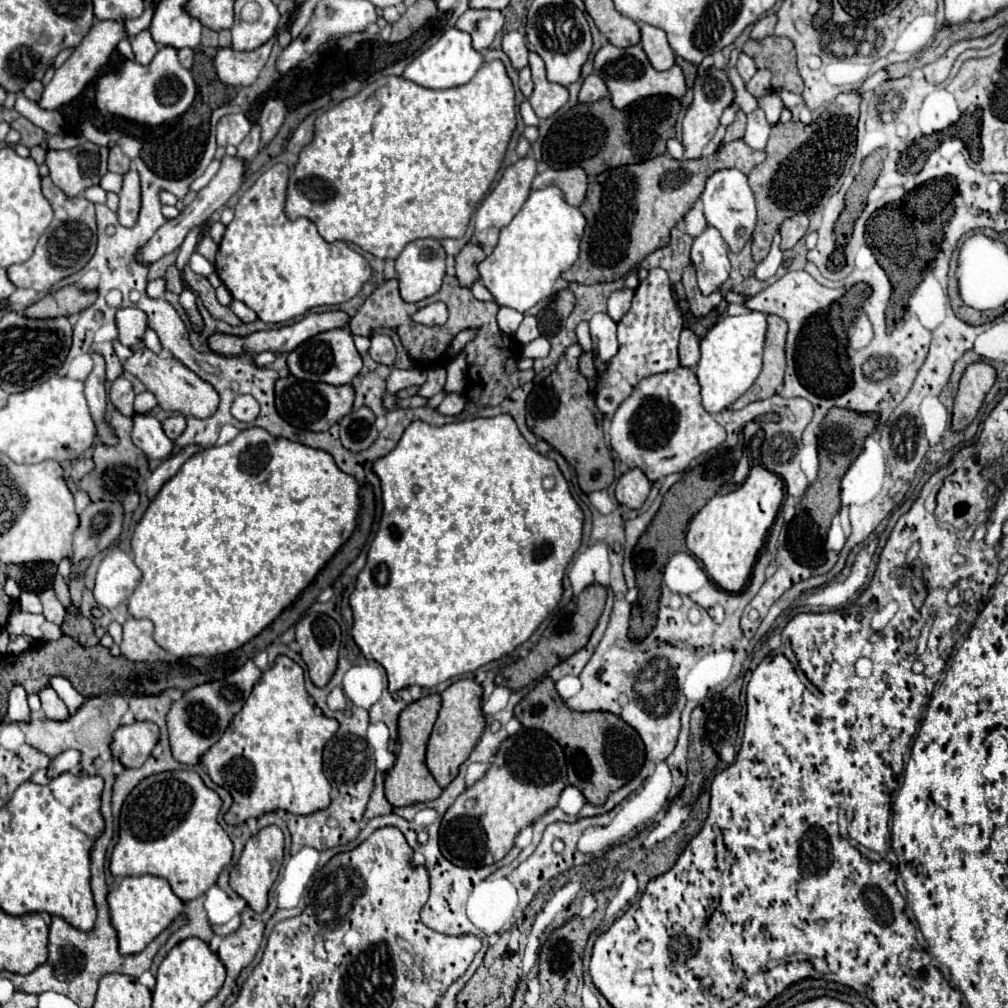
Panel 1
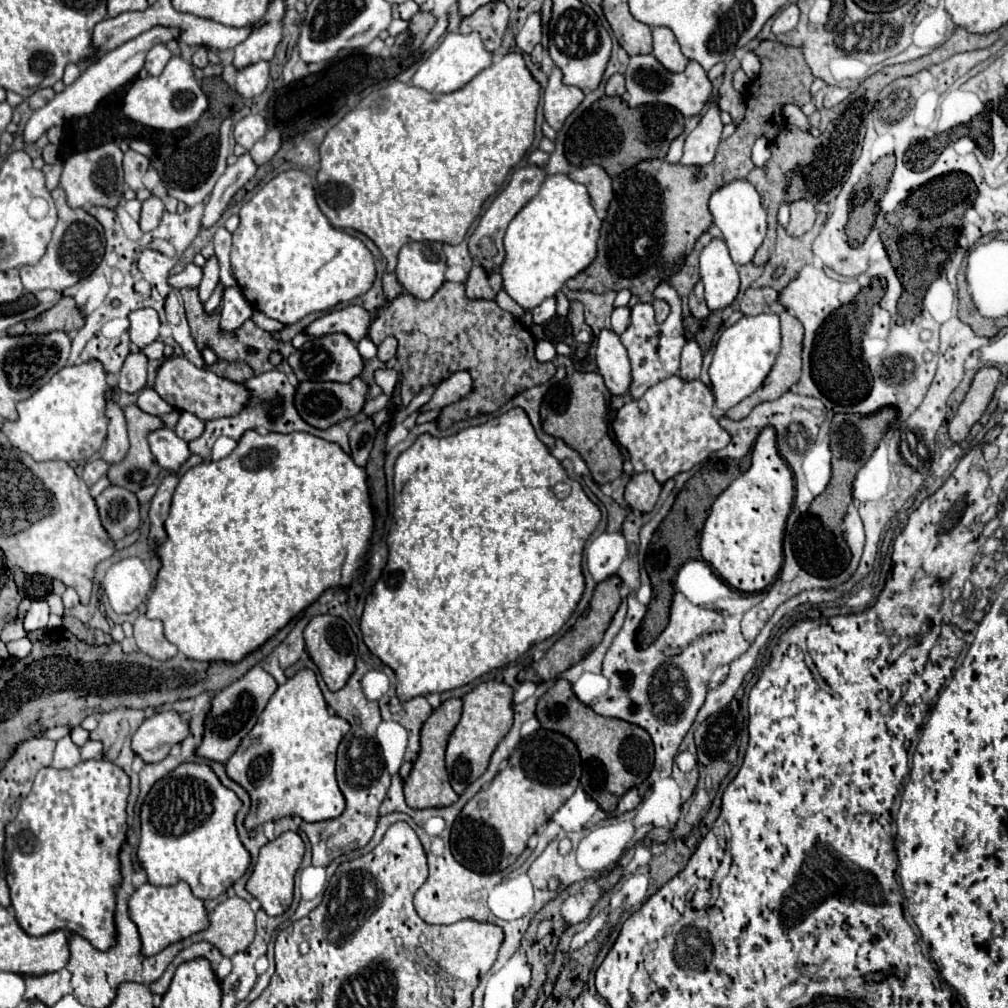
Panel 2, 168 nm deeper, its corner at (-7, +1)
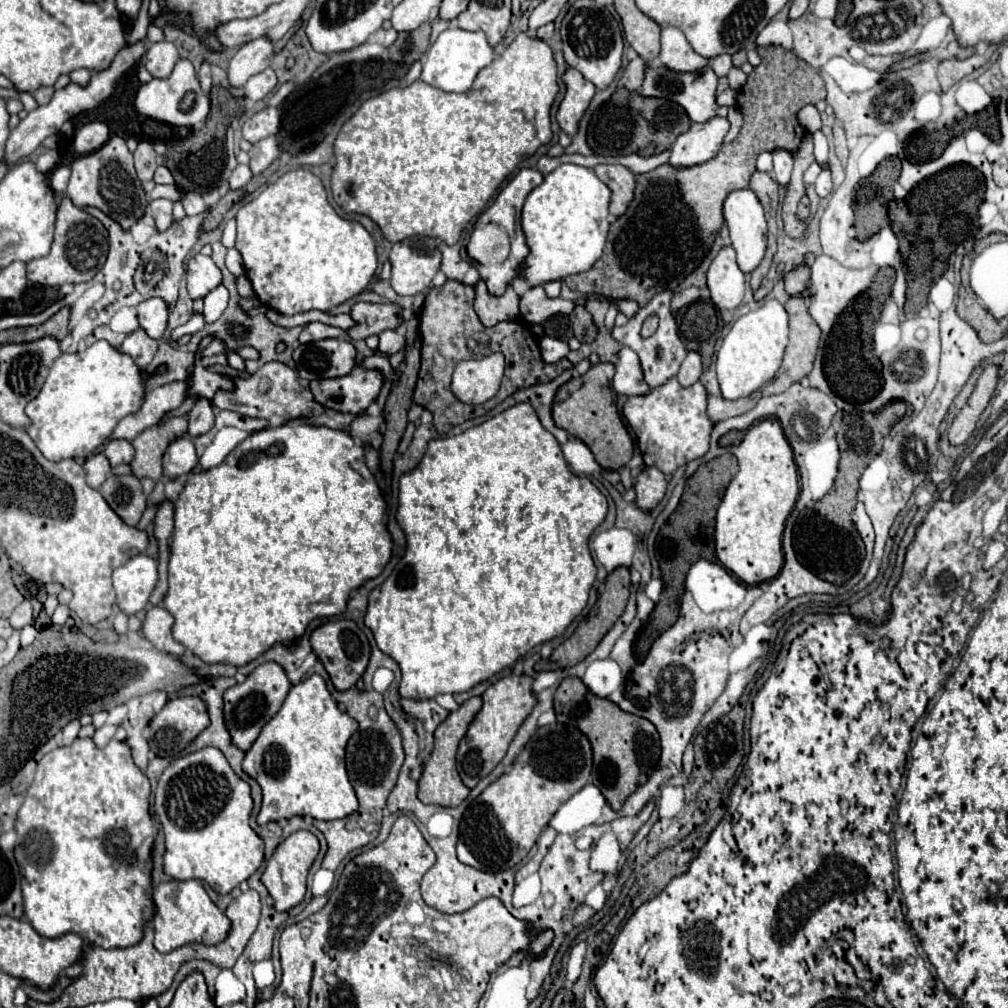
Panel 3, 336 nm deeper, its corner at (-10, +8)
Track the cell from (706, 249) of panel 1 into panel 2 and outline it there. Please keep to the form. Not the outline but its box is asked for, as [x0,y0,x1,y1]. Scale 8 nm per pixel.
[700,239,740,313]

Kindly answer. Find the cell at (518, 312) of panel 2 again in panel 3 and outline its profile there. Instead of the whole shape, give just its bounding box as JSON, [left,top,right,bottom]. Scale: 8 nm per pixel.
[519,286,575,324]

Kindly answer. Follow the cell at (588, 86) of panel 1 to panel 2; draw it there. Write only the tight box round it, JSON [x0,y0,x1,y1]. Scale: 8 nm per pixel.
[606,73,626,95]

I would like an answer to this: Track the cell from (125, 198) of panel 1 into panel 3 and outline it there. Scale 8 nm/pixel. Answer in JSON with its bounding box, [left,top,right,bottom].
[149,200,173,230]

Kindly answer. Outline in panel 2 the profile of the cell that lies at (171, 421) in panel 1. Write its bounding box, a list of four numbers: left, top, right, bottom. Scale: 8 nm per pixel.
[176,413,204,441]

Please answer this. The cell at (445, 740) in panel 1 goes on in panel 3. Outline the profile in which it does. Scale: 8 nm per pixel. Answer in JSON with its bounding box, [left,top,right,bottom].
[457,674,535,788]

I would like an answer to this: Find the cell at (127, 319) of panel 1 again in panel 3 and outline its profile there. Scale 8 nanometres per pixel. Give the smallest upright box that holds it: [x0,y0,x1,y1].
[137,298,169,340]

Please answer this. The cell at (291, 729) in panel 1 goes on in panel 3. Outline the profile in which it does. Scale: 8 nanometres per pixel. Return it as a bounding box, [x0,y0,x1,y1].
[243,674,357,824]

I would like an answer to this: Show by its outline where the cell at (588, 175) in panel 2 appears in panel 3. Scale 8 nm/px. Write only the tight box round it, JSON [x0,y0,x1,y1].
[593,164,635,216]

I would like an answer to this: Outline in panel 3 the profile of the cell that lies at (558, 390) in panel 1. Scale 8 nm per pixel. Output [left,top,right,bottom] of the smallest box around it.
[553,364,633,470]

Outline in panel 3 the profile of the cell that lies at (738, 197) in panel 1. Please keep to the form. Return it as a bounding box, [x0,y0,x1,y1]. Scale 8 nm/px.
[723,188,767,272]

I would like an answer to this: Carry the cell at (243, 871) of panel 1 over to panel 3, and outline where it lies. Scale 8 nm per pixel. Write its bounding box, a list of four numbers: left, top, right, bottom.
[261,830,319,912]

